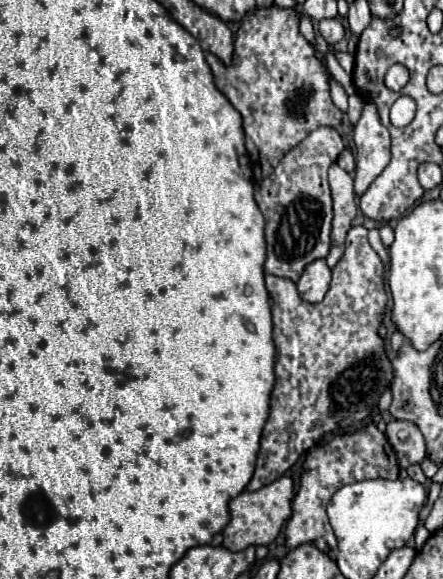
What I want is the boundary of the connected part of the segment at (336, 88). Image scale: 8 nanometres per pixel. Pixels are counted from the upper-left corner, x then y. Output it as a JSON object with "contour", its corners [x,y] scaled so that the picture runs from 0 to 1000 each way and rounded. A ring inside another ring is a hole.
{"contour":[[[747,138],[747,166],[752,166],[756,183],[761,183],[770,193],[779,193],[779,190],[783,190],[783,162],[779,162],[779,155],[774,155],[761,142],[752,142],[752,138]]]}

